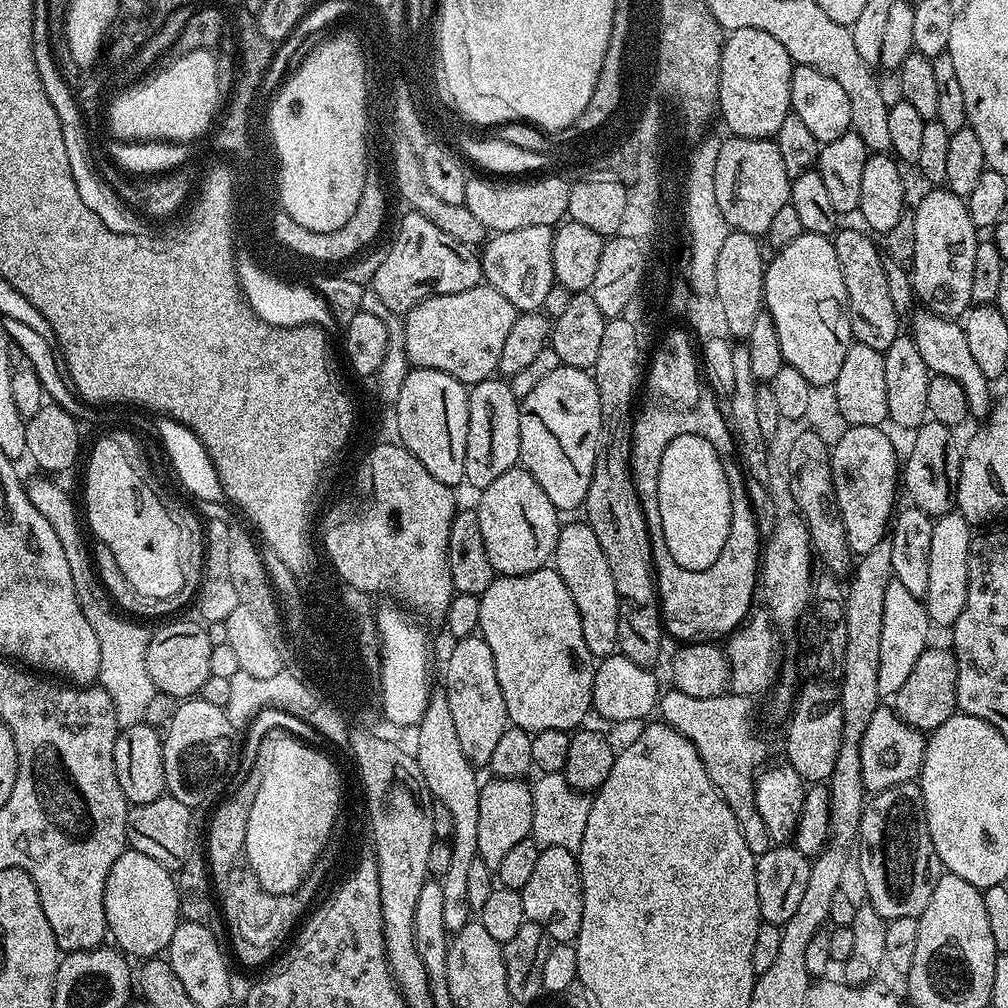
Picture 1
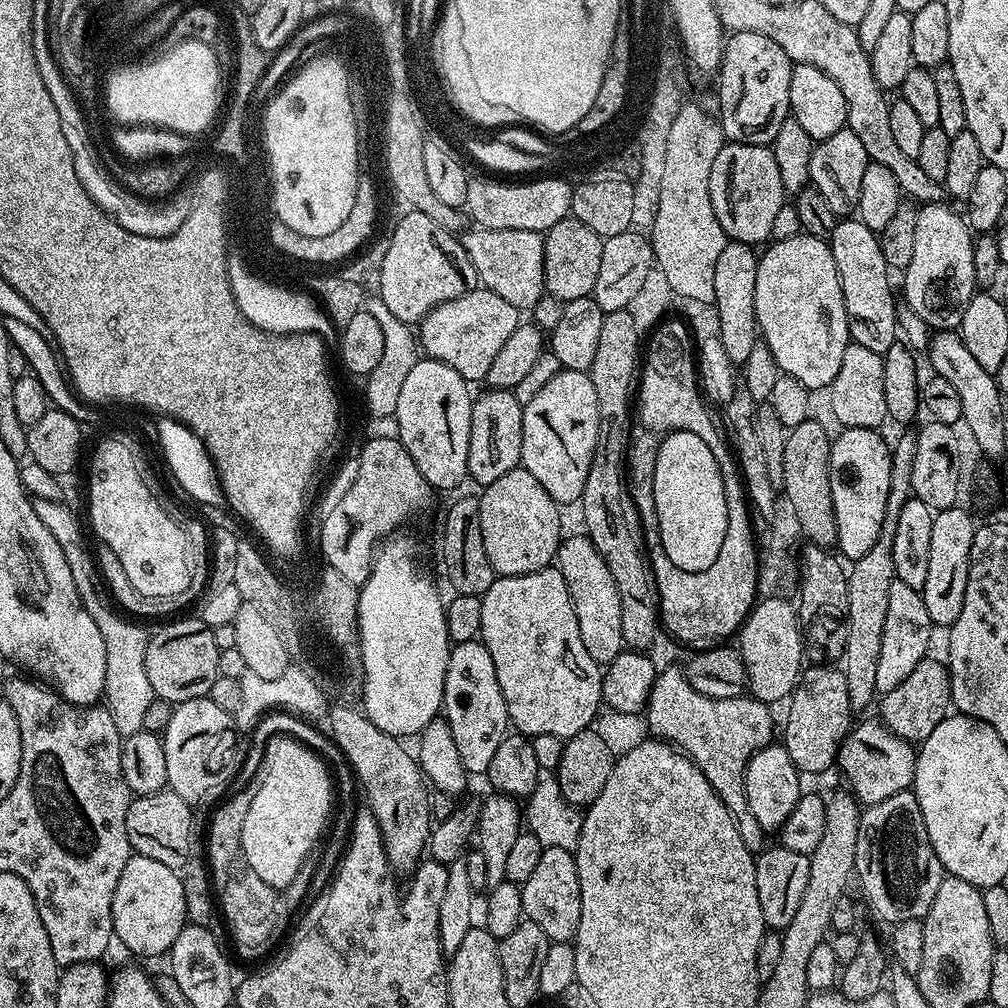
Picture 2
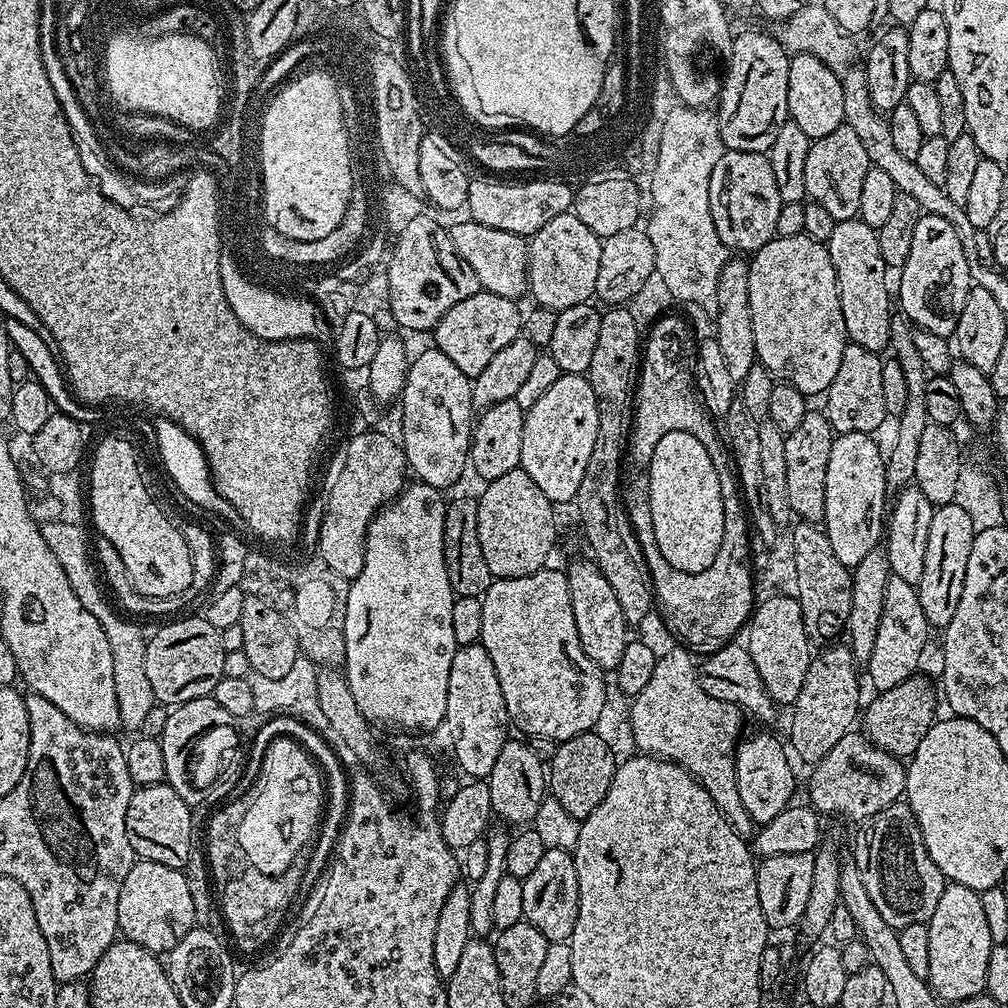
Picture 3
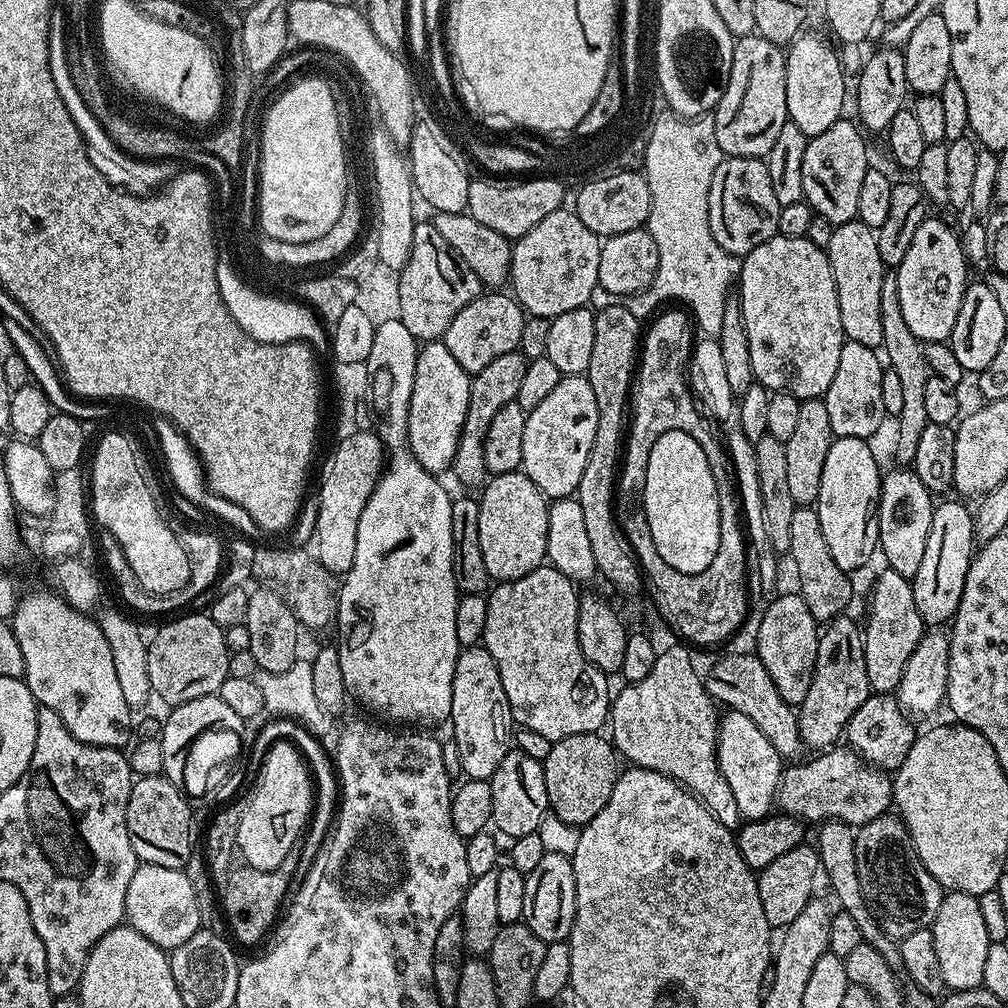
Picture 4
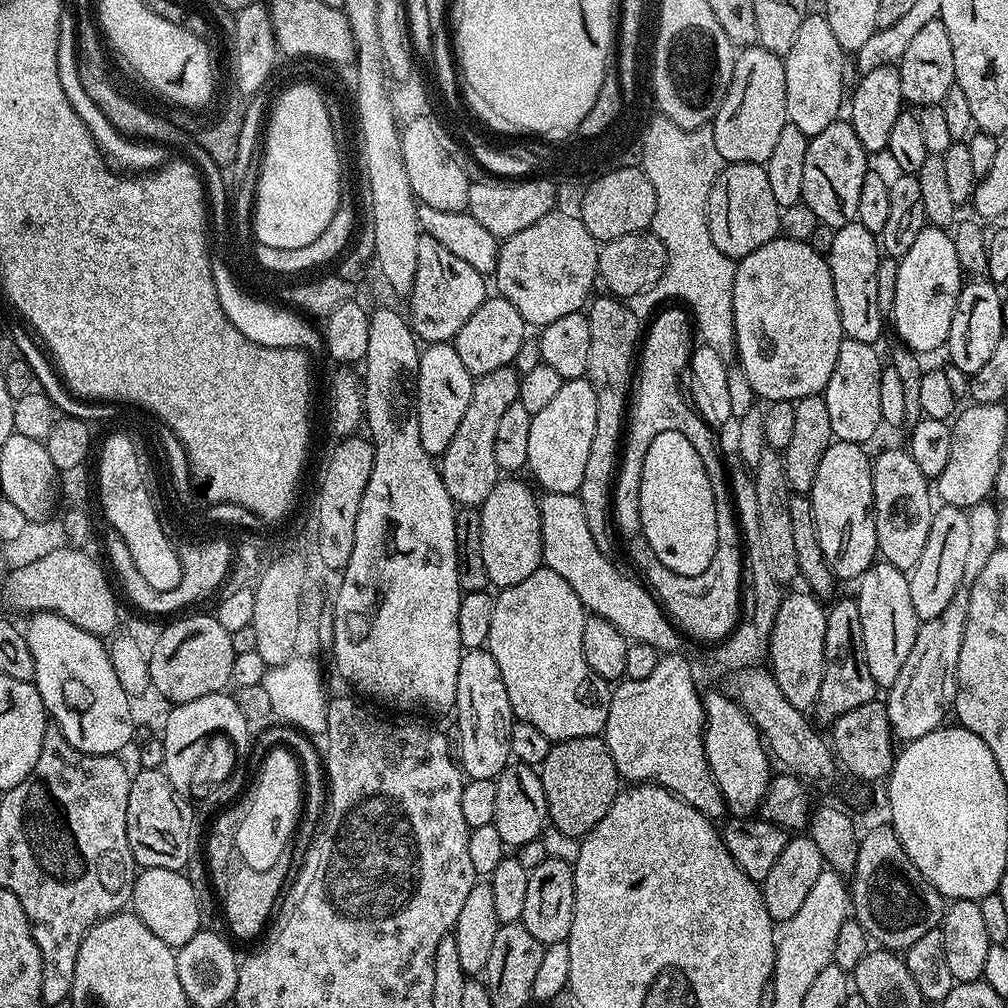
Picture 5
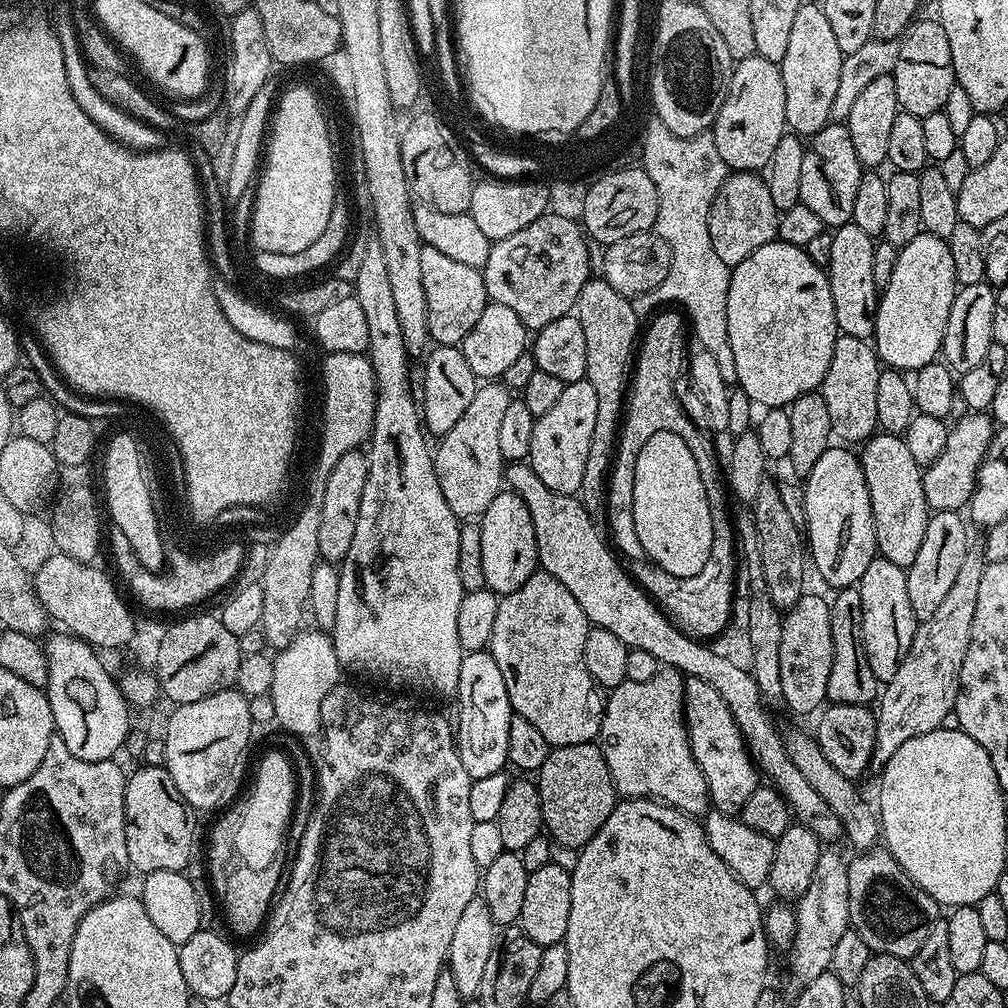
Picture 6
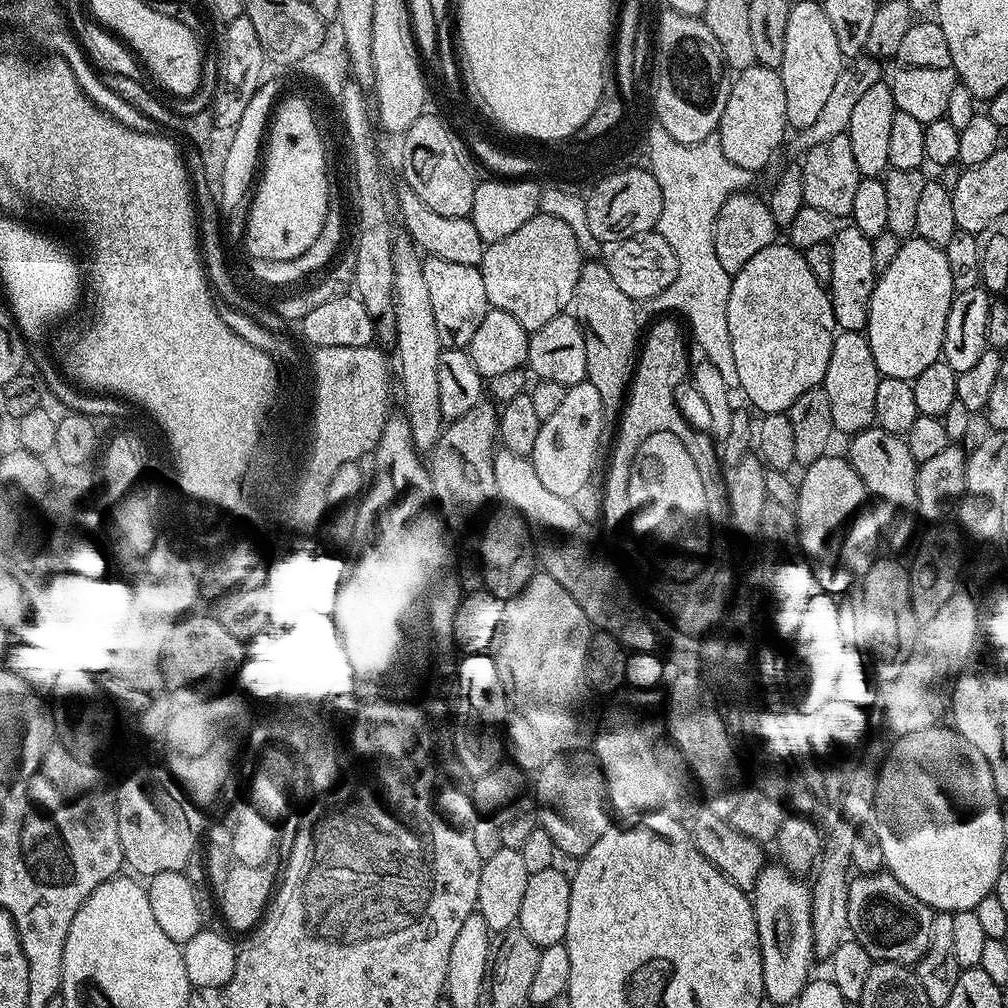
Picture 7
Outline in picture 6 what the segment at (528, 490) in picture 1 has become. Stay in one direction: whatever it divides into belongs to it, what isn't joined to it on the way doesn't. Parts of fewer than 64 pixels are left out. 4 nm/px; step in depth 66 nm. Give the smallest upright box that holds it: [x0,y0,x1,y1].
[479,490,538,596]

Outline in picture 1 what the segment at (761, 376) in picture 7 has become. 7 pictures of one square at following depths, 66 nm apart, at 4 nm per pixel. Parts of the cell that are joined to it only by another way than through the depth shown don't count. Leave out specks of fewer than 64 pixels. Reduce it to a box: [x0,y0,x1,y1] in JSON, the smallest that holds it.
[764,232,854,386]

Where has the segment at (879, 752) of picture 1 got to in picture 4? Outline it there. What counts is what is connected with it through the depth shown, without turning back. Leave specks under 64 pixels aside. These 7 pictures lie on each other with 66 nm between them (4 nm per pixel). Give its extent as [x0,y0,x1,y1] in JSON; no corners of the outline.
[775,746,893,826]

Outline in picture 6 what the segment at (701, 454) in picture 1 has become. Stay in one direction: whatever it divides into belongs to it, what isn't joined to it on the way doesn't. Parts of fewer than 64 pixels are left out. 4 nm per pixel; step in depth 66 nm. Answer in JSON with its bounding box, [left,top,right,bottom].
[632,434,714,578]

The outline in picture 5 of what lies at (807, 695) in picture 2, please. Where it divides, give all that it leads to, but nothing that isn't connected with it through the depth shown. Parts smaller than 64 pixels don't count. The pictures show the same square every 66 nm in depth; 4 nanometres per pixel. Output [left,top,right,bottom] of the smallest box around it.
[814,599,878,722]

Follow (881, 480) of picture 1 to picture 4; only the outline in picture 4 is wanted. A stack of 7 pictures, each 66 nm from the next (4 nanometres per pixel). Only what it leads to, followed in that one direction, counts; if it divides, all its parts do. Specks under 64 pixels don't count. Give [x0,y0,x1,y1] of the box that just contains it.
[814,436,882,574]

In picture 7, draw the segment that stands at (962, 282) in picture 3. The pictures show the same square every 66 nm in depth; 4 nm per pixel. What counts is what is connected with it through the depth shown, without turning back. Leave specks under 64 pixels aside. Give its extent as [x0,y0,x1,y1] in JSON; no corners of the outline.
[866,238,953,381]

